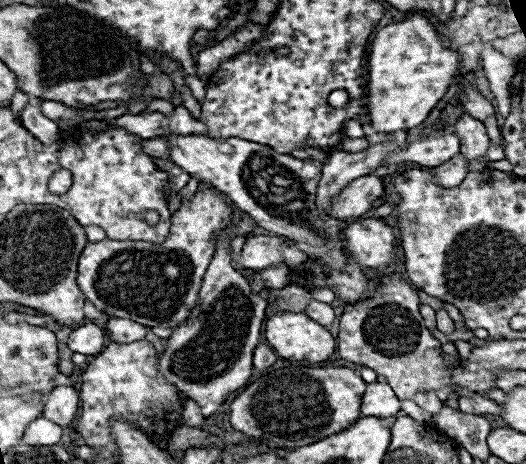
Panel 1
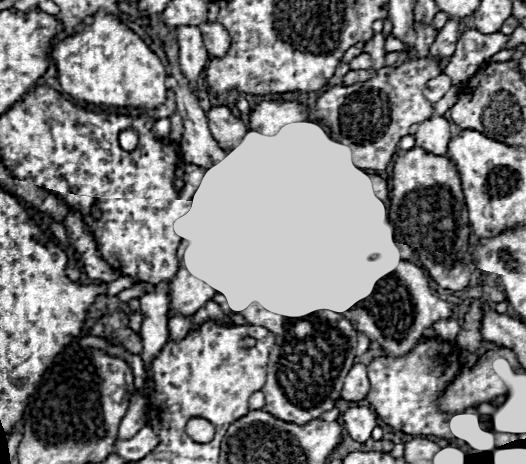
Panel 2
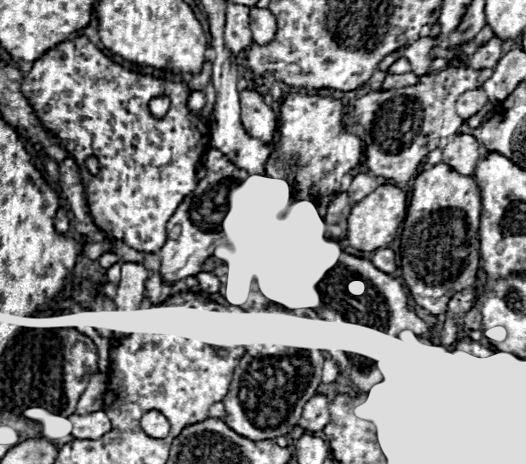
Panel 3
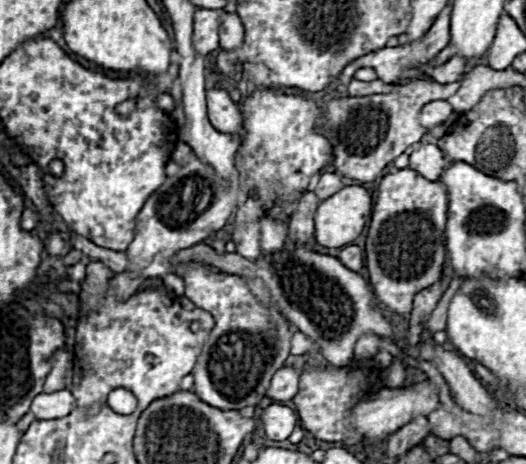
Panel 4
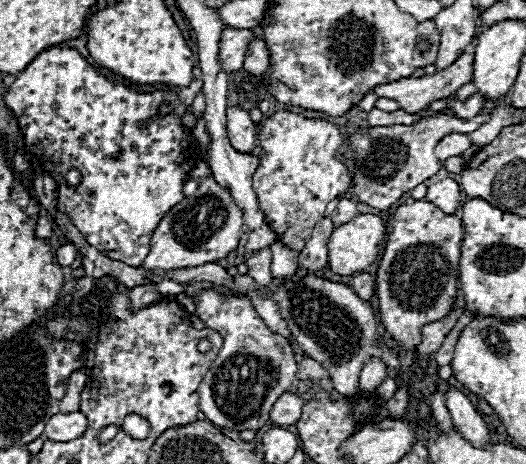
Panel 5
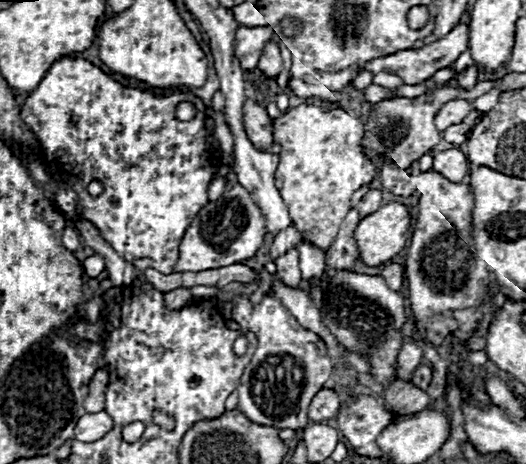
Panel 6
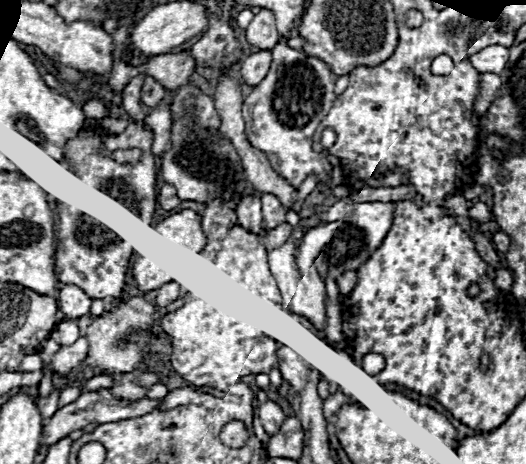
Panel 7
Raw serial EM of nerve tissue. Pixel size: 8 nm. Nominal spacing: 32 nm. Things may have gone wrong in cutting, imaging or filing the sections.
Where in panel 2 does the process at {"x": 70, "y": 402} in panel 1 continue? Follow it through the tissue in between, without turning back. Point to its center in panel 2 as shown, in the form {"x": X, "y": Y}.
{"x": 425, "y": 456}

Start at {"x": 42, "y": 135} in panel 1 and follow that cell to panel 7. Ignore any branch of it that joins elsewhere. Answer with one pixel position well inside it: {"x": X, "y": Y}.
{"x": 489, "y": 59}

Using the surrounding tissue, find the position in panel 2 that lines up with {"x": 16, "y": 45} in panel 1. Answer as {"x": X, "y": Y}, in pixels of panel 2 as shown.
{"x": 59, "y": 456}

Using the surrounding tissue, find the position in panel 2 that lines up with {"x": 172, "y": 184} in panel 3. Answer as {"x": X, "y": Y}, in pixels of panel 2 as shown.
{"x": 177, "y": 209}

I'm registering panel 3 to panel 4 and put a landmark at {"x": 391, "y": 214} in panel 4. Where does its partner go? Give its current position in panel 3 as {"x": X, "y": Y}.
{"x": 425, "y": 215}

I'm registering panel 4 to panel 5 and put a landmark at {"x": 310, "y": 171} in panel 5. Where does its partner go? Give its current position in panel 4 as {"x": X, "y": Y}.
{"x": 292, "y": 146}

